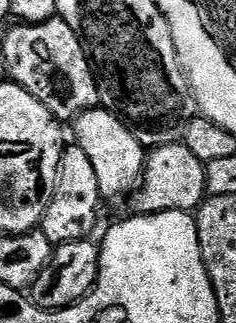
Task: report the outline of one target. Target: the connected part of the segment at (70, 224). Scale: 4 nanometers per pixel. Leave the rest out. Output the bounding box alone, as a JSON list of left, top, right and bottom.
[38,146,102,245]

